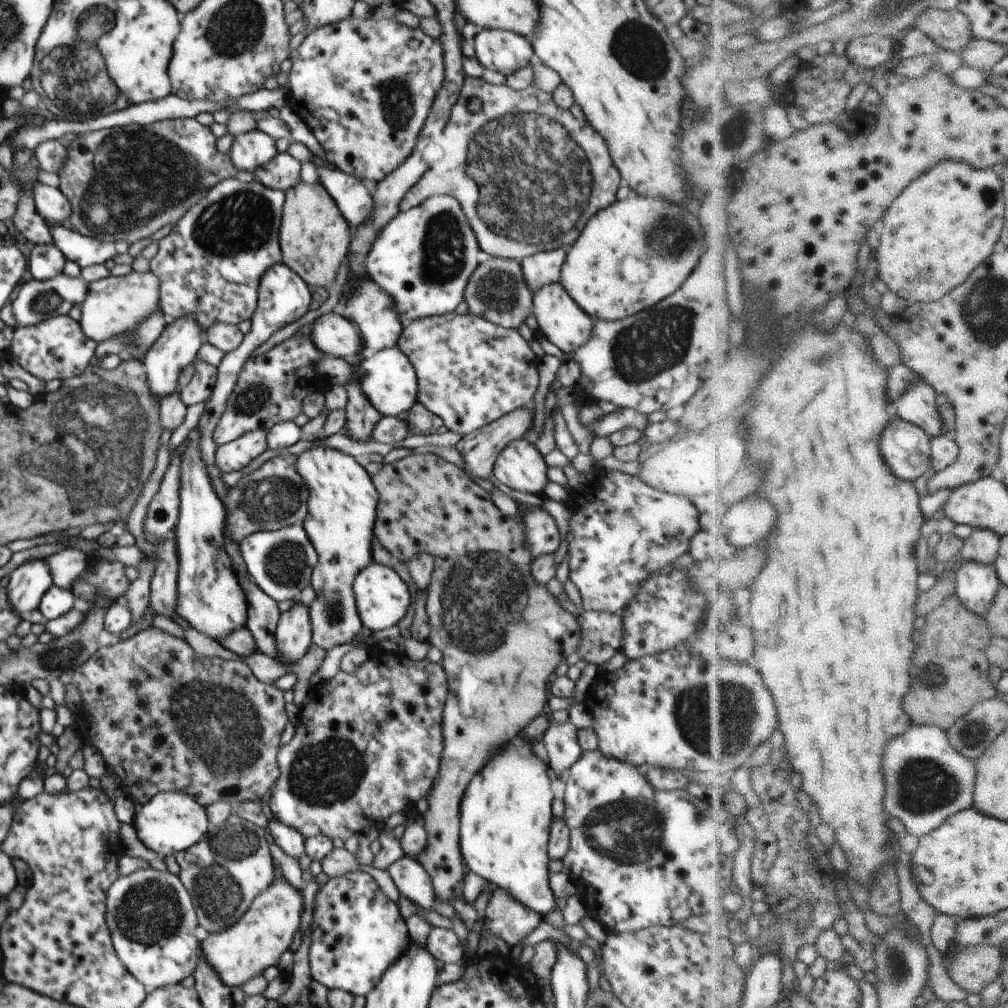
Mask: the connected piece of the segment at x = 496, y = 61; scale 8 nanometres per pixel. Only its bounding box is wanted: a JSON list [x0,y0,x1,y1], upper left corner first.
[474,29,534,77]

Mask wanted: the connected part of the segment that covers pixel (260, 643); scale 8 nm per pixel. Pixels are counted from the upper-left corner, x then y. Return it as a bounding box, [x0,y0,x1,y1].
[223,529,282,658]

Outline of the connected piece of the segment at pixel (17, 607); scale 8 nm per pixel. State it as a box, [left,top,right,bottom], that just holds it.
[7,557,53,618]

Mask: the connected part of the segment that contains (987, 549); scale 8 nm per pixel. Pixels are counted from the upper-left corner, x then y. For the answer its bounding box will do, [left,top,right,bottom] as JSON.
[960,529,1001,566]

